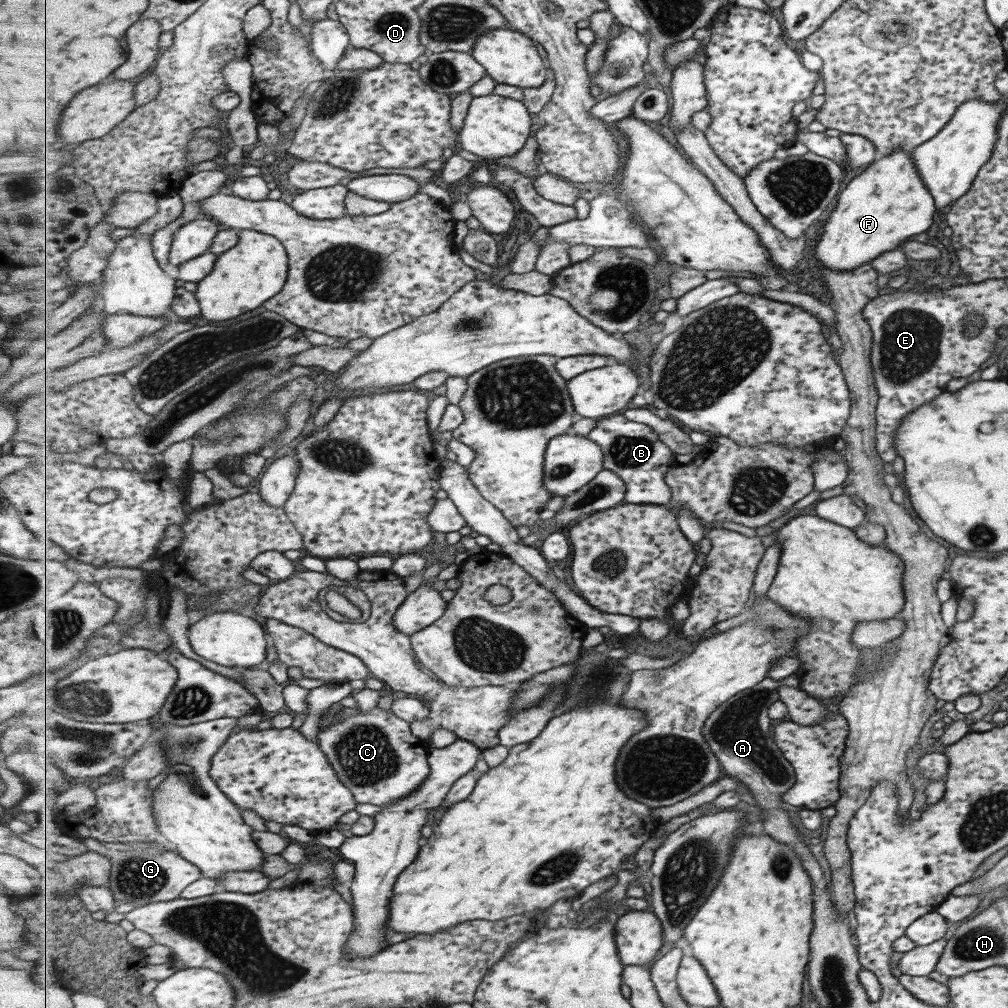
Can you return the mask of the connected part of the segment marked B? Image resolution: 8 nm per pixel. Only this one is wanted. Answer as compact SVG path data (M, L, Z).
M616 414L600 418L587 437L601 445L605 455L605 469L617 472L623 477L627 487L627 503L669 507L673 495L667 484L666 474L671 468L677 466L677 458L673 449L661 441L659 433L653 427L633 422L623 414Z

